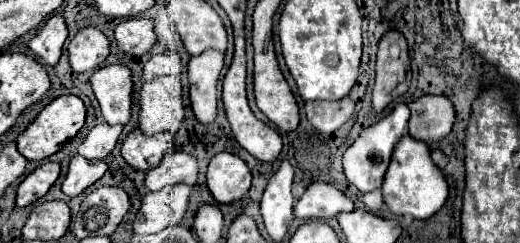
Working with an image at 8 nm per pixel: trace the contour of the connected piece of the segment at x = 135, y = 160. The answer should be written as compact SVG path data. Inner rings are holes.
M133 129L121 145L121 155L133 169L149 171L157 167L159 161L169 153L171 139L173 135L169 131L145 137L141 129Z

